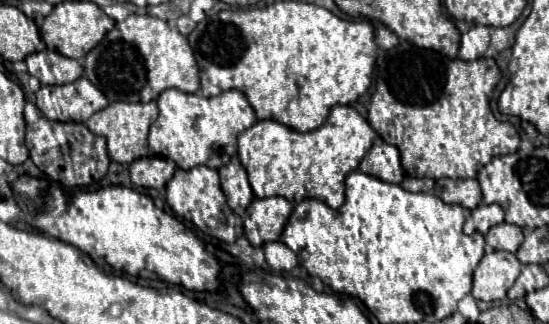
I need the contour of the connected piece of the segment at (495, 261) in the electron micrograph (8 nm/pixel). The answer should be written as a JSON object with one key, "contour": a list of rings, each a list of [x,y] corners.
{"contour":[[[488,250],[474,270],[472,296],[484,302],[504,300],[520,270],[522,264],[516,254],[504,250]]]}

